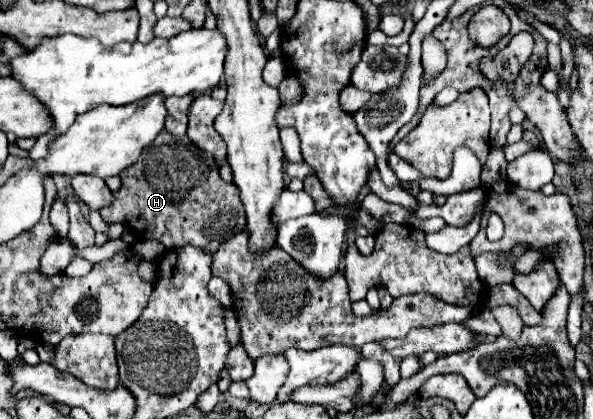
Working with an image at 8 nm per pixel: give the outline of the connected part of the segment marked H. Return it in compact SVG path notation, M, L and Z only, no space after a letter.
M168 130L160 132L156 140L142 150L138 162L128 170L124 170L120 178L122 178L124 190L116 192L112 206L100 212L102 220L126 224L128 230L132 230L142 238L150 238L148 232L152 232L152 238L162 242L166 248L194 244L194 246L200 246L204 252L214 254L218 250L216 248L218 244L222 244L224 240L232 238L234 234L246 228L246 214L244 214L244 206L240 202L240 194L236 186L220 178L214 156L208 152L202 152L196 144L188 140L188 136L176 138Z

